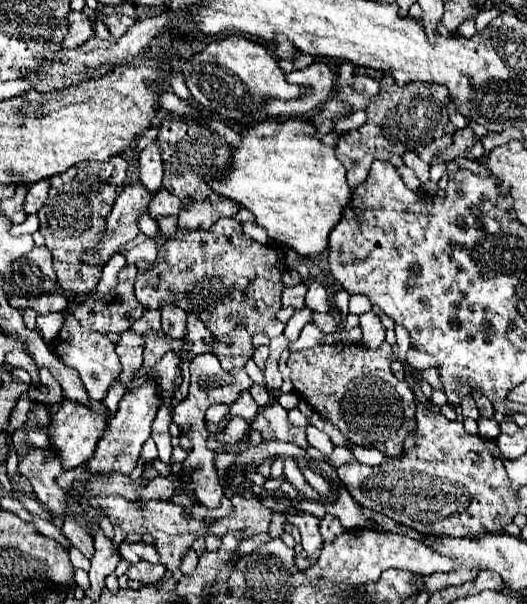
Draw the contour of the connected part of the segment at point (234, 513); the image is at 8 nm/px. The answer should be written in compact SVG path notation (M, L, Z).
M233 496L233 510L225 518L217 518L211 524L211 534L213 536L225 536L225 532L247 532L247 536L255 536L261 532L267 532L269 520L273 512L265 508L257 498L243 498L243 496Z

